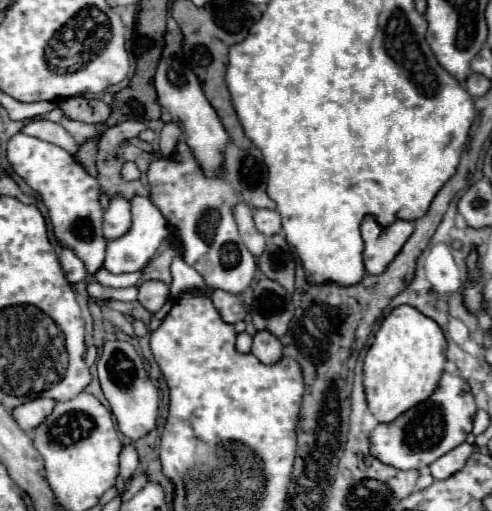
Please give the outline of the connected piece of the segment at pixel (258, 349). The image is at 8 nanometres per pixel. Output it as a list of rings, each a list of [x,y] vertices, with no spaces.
[[[261,330],[253,336],[253,348],[251,352],[263,362],[263,364],[273,364],[283,356],[283,346],[277,336],[269,334],[269,330]]]

